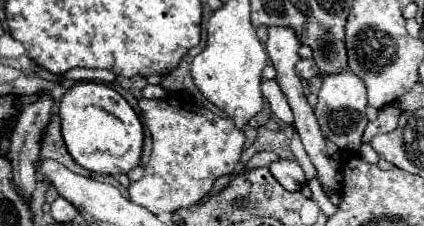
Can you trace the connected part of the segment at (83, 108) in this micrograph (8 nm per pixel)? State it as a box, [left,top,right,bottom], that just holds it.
[59,82,143,176]

